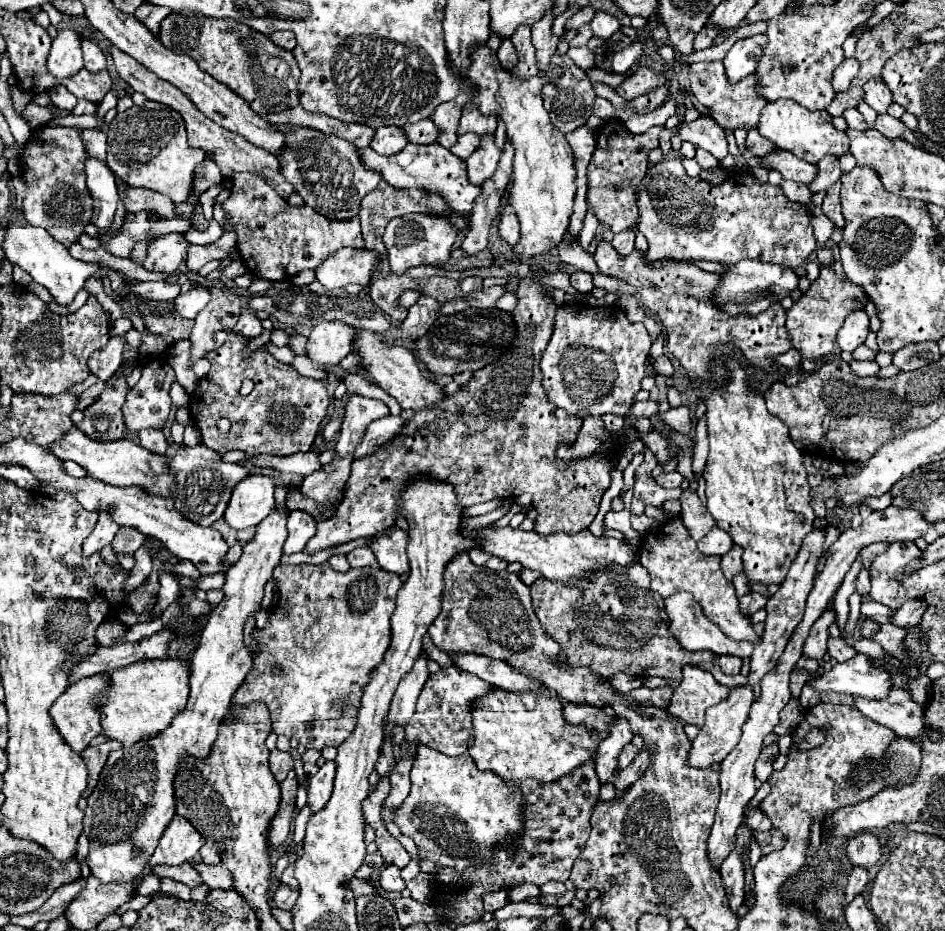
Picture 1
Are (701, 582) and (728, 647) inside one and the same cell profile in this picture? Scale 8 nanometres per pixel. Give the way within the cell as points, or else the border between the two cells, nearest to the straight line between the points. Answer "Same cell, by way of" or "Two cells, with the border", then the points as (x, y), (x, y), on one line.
Two cells, with the border (684, 591), (688, 591), (695, 598), (695, 601), (701, 606), (703, 613), (720, 627), (722, 634), (727, 635), (734, 642), (747, 642)

